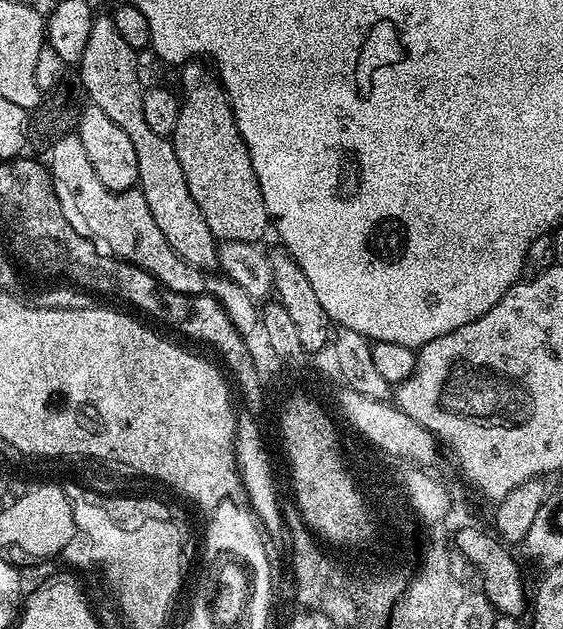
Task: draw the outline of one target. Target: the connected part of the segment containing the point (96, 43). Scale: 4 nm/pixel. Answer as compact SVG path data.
M94 16L91 35L87 39L87 48L83 51L79 66L80 88L91 104L99 107L99 111L103 111L103 115L107 115L107 119L116 123L127 134L127 139L135 143L135 160L139 163L137 185L143 199L147 199L147 207L151 207L151 216L155 218L159 231L163 231L163 239L167 239L173 250L197 269L216 270L219 243L211 227L207 227L203 211L199 211L199 203L191 199L191 191L187 188L183 167L179 167L173 142L163 135L155 135L147 118L143 116L143 84L141 73L137 70L137 57L138 50L127 47L127 42L115 28L112 16Z

